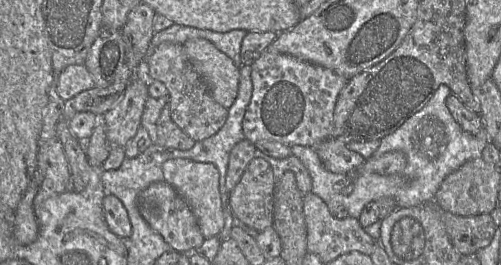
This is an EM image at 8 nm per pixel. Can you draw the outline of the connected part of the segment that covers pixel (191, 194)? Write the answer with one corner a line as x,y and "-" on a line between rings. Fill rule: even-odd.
169,159
162,165
164,182
172,186
188,203
205,239
216,237
223,230
226,213
219,190
219,171
212,163
188,159

